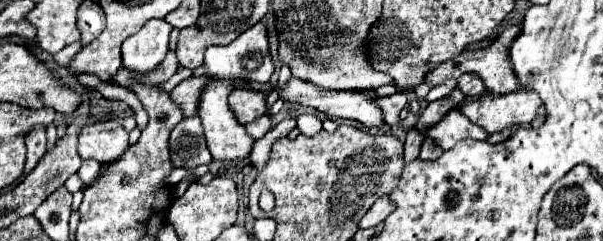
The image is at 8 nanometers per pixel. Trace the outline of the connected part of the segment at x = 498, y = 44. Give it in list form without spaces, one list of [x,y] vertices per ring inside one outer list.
[[[508,26],[508,28],[504,28],[502,34],[498,34],[498,38],[496,38],[490,46],[478,48],[478,50],[464,50],[464,52],[458,54],[456,58],[438,64],[438,68],[434,68],[434,70],[430,70],[430,72],[426,74],[424,82],[434,88],[434,86],[444,84],[444,82],[450,80],[450,78],[458,78],[458,76],[462,76],[462,74],[478,74],[478,76],[482,76],[482,82],[486,84],[486,90],[488,90],[490,94],[504,94],[504,92],[514,92],[514,90],[518,90],[520,86],[518,86],[518,80],[516,80],[516,76],[514,76],[514,72],[512,72],[510,58],[508,58],[508,48],[510,48],[510,44],[514,42],[514,38],[518,36],[518,32],[520,32],[520,26]]]

